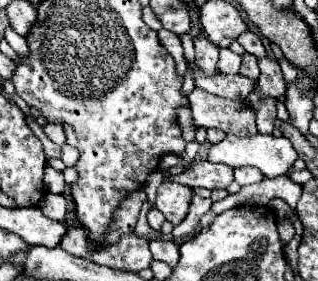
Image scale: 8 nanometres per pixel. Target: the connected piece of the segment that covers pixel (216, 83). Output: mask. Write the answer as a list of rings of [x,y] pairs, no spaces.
[[[189,64],[189,68],[193,72],[195,88],[201,88],[209,94],[223,96],[223,98],[229,98],[229,100],[245,100],[247,92],[253,90],[253,80],[247,78],[247,76],[241,76],[241,74],[235,74],[235,76],[223,76],[223,74],[207,76],[195,64]]]

